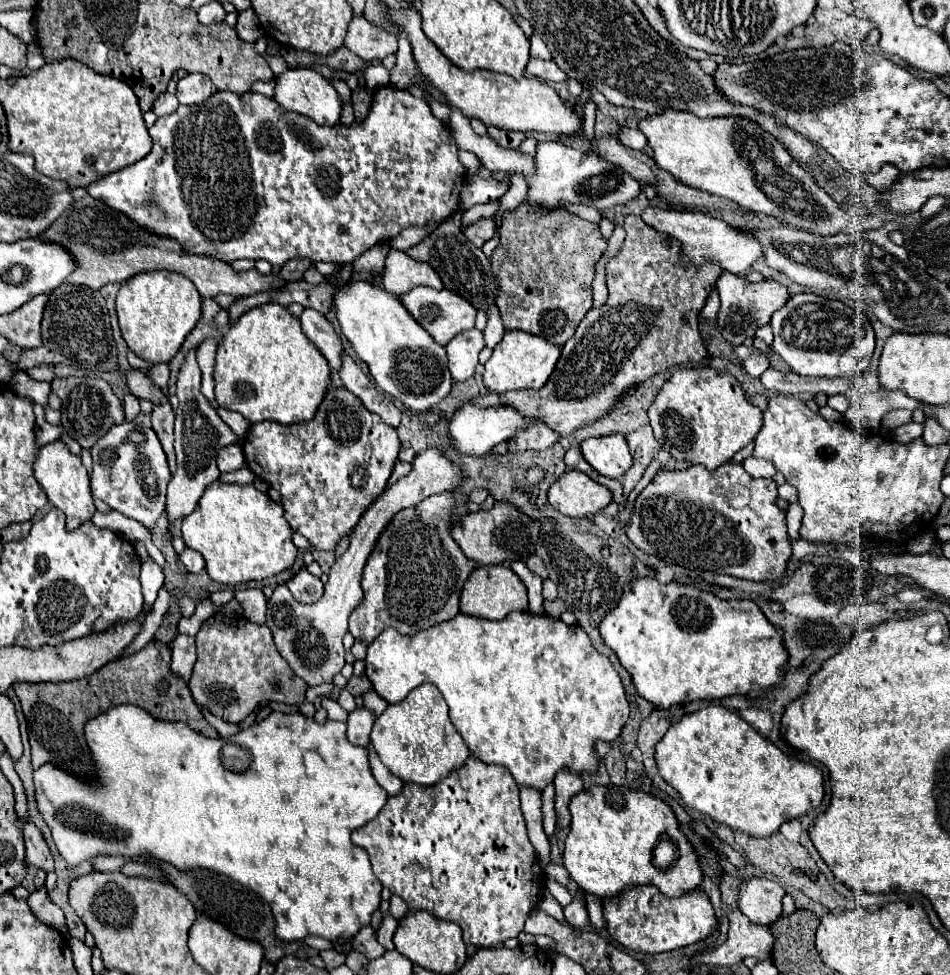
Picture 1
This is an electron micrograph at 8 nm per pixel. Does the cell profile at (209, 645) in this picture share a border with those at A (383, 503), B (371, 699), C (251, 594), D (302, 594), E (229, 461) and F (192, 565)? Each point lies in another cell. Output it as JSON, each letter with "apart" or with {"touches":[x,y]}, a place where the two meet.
{"A":{"touches":[283,658]},"B":"apart","C":{"touches":[252,622]},"D":"apart","E":"apart","F":"apart"}

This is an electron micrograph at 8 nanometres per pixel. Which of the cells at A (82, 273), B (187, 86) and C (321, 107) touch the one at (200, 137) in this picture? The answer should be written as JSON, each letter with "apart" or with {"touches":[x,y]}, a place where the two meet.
{"A":{"touches":[154,233]},"B":{"touches":[198,103]},"C":{"touches":[303,115]}}

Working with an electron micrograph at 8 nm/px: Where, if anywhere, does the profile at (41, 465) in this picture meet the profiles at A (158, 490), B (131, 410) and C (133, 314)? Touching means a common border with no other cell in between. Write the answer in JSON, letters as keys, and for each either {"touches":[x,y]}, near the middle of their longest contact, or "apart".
{"A":{"touches":[90,487]},"B":"apart","C":"apart"}

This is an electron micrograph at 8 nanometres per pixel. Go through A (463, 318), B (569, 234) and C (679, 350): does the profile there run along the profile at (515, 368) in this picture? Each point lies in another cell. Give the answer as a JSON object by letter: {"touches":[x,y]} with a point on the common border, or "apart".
{"A":"apart","B":{"touches":[534,335]},"C":{"touches":[531,388]}}

